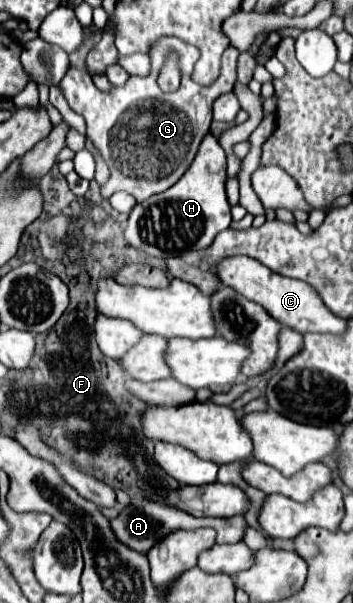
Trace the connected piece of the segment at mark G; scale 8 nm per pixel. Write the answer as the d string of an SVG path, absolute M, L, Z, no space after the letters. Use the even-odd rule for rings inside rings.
M173 36L159 38L153 44L153 48L149 50L151 72L147 76L129 76L129 80L125 82L125 86L113 86L109 92L101 92L91 82L91 76L89 76L87 70L79 70L79 68L69 68L67 70L67 74L59 82L59 88L61 88L63 96L65 96L65 100L69 102L69 106L77 114L81 114L85 118L85 122L87 122L87 136L91 136L91 140L95 142L95 146L99 148L101 156L105 158L105 162L107 162L107 166L111 170L111 176L109 176L107 184L101 186L101 196L103 198L111 198L111 194L123 190L123 192L129 192L137 202L143 202L149 196L165 192L167 188L171 188L185 174L185 170L191 166L191 162L193 162L193 158L197 154L197 148L199 148L203 136L209 132L209 126L211 126L211 104L213 104L213 100L217 96L221 96L221 94L233 90L237 56L239 56L237 48L227 48L223 52L219 78L211 86L201 86L201 84L197 84L197 82L191 80L191 72L193 72L193 66L197 62L197 58L199 58L199 50L195 46L191 46L191 44L185 44L179 38L173 38ZM171 50L179 52L183 78L181 78L181 90L177 90L173 94L165 94L157 86L157 74L159 74L159 68L163 64L165 54L171 52ZM113 128L127 128L127 134L123 134L121 138L113 138Z

